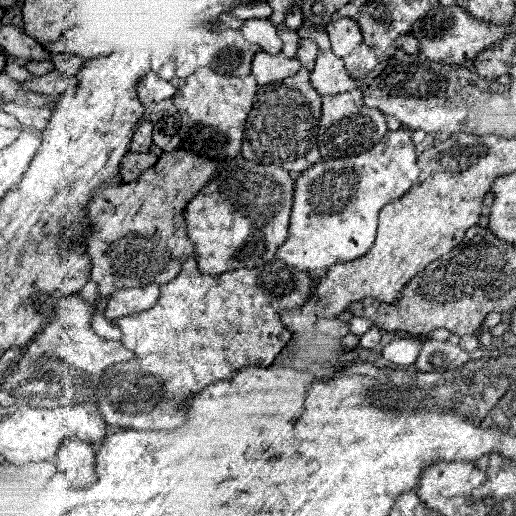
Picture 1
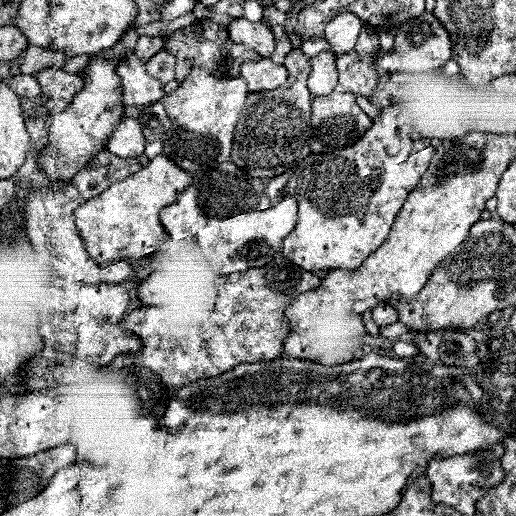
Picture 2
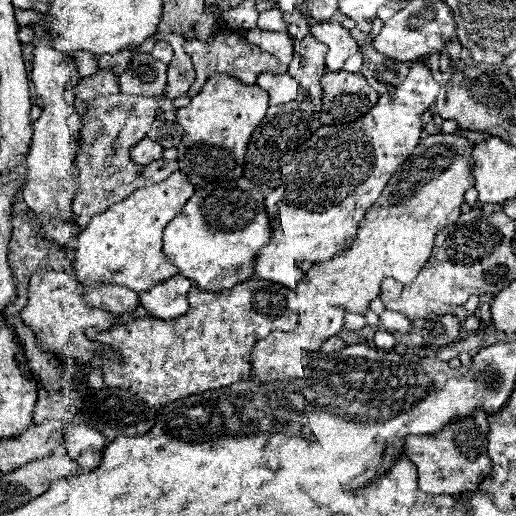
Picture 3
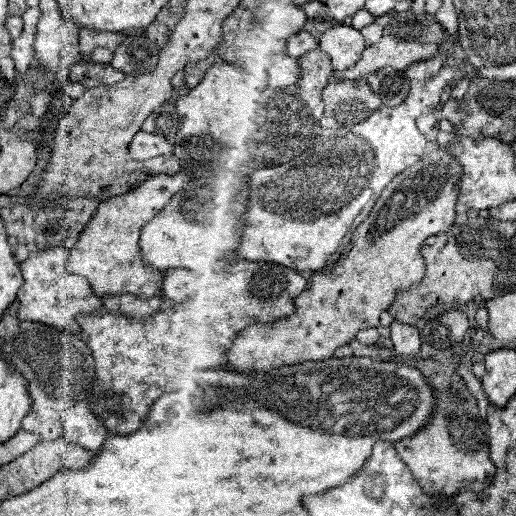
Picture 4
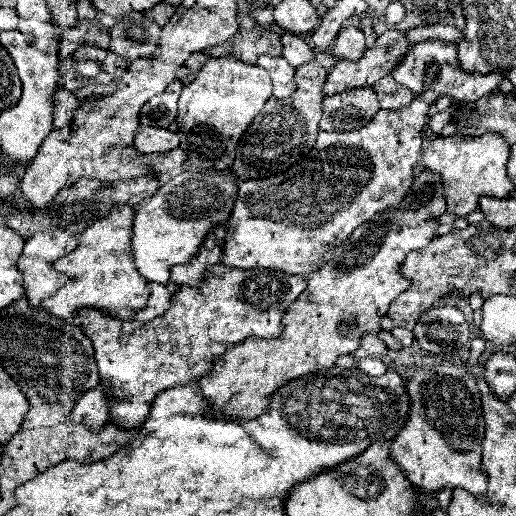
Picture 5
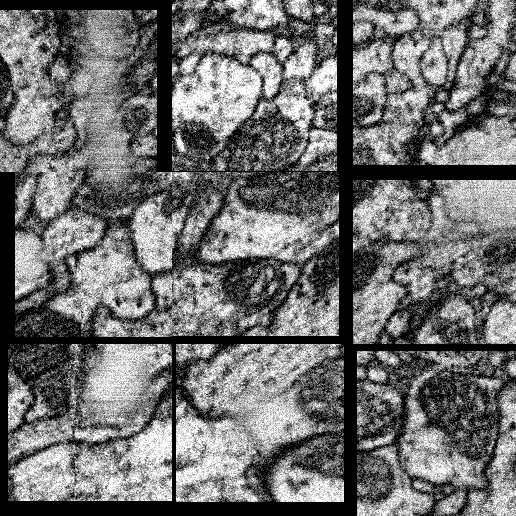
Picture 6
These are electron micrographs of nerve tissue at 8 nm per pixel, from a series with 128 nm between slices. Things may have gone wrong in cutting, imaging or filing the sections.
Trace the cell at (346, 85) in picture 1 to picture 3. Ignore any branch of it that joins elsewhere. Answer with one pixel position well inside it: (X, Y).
(341, 46)

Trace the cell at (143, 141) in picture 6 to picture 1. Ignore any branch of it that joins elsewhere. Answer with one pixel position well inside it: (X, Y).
(142, 141)

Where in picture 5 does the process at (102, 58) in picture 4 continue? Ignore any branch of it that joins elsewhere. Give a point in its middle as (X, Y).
(85, 32)

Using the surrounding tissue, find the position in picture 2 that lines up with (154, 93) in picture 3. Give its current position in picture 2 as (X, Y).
(140, 83)

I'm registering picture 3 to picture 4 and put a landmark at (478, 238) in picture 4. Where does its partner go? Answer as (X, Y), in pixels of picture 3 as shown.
(475, 229)

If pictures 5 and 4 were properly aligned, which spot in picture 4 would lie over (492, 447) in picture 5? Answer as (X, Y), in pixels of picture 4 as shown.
(493, 441)

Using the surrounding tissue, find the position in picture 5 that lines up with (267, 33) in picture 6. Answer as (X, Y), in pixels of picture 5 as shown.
(274, 34)

